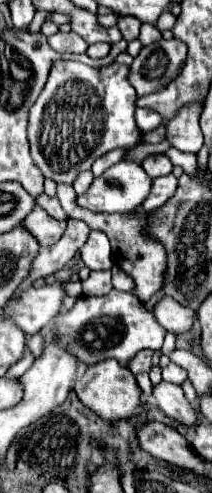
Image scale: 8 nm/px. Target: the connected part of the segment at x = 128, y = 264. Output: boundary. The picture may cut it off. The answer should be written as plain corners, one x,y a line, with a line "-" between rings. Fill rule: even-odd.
57,185
57,199
61,201
65,213
71,219
81,219
89,225
89,229
99,229
109,237
111,247
113,247
113,259
135,281
133,295
141,303
145,303
153,293
157,293
157,289
161,287
161,281
163,281
163,273
165,273
165,249
163,249
163,245
157,245
153,239
149,239
145,235
145,219
147,219
145,211
137,211
137,213
89,211
85,207
77,205
77,197
75,197
75,191
71,185

